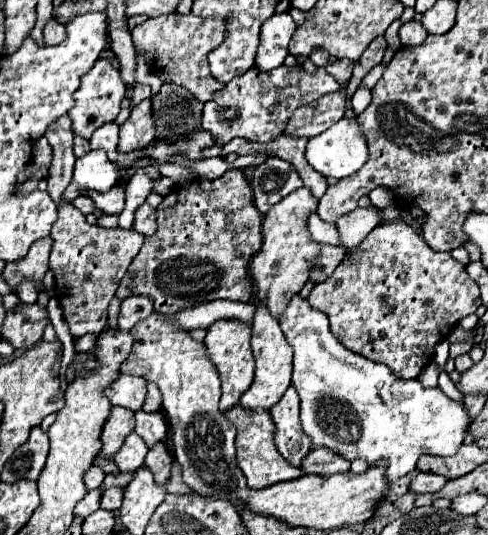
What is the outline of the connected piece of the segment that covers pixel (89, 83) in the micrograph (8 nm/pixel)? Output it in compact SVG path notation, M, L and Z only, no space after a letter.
M97 59L93 69L87 75L83 75L79 89L73 95L75 107L69 111L69 117L73 121L73 133L89 139L97 127L101 127L107 121L113 121L121 109L119 103L125 97L125 91L127 87L119 75L119 69L115 69L107 59Z

